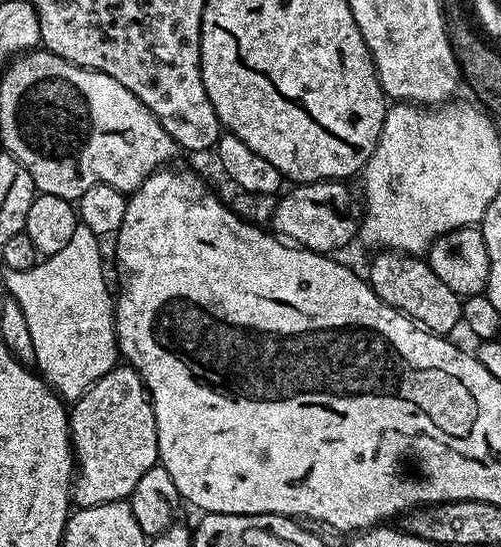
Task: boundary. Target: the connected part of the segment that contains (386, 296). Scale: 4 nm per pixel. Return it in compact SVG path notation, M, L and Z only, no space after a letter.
M379 251L365 272L371 289L389 307L404 313L420 329L447 337L460 324L463 315L463 301L431 270L430 264L422 256L404 255L398 251Z

